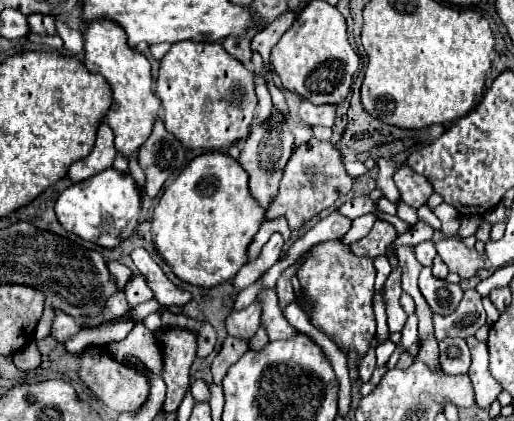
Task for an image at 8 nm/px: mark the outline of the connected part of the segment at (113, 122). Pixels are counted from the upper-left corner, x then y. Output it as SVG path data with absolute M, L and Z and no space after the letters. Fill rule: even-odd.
M97 18L95 22L85 22L83 32L83 46L85 46L85 66L101 74L113 92L113 104L105 116L107 124L115 132L115 148L123 156L131 156L139 150L139 146L145 142L145 136L151 134L153 122L159 114L161 102L153 94L153 76L151 76L151 64L149 60L131 48L127 44L125 30L107 18Z

